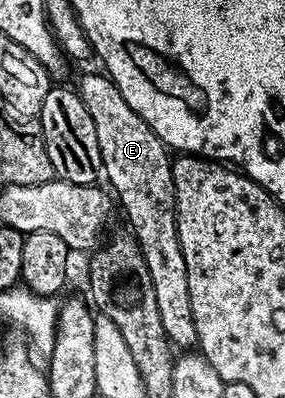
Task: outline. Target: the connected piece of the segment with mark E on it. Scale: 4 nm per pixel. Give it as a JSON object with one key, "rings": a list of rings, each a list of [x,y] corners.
{"rings":[[[99,72],[85,73],[79,80],[77,91],[81,102],[85,102],[85,110],[89,110],[89,118],[93,118],[93,127],[97,129],[102,175],[105,180],[107,176],[118,207],[119,204],[123,207],[128,222],[135,227],[133,235],[141,246],[145,266],[149,266],[149,278],[153,278],[157,310],[161,310],[161,326],[165,326],[165,334],[172,345],[179,347],[180,344],[183,350],[194,349],[199,339],[193,322],[193,302],[189,302],[189,270],[185,270],[185,254],[181,250],[175,217],[172,153],[163,139],[139,117],[137,110],[125,102],[111,77]]]}

